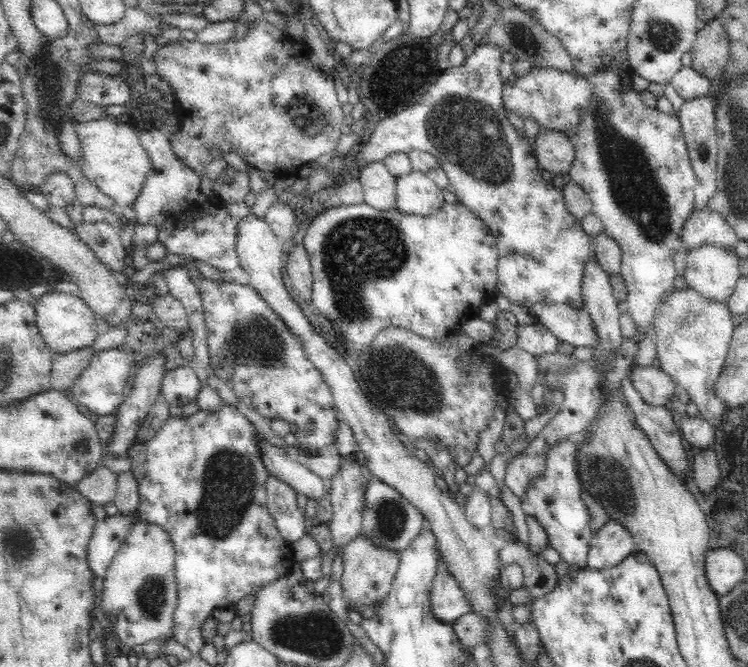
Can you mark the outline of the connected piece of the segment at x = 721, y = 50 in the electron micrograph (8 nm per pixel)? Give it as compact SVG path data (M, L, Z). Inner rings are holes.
M717 19L708 21L701 24L692 46L691 66L710 80L715 79L725 71L729 52L728 35L723 25Z

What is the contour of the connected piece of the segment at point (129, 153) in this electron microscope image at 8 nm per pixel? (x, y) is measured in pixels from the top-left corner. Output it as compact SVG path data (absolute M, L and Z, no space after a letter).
M106 116L89 122L75 121L75 130L80 141L80 168L84 176L121 207L132 206L152 168L137 129L129 122L121 124L114 116Z

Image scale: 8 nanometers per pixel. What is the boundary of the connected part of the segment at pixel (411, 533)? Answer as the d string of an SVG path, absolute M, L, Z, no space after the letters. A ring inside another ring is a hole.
M370 477L364 487L364 510L362 511L359 536L369 538L376 546L402 552L411 540L418 536L426 522L424 515L395 488L376 477Z

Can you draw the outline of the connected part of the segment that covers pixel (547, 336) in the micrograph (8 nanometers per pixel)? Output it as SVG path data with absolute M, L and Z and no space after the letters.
M522 324L518 325L517 346L534 357L555 354L558 350L559 339L553 336L544 325Z

